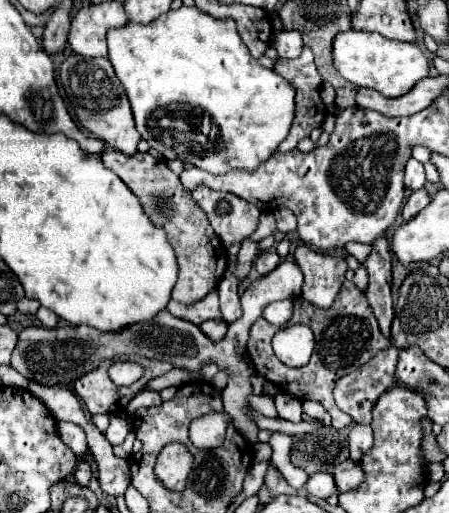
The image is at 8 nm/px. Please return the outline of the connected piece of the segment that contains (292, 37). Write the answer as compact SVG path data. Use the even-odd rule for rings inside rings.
M275 32L271 44L279 52L279 58L297 58L301 54L303 40L299 32Z

